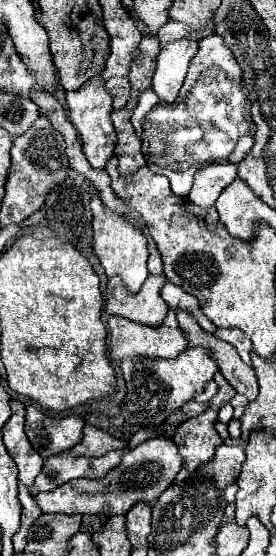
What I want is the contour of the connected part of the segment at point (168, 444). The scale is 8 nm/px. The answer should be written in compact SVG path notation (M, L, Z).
M152 438L144 444L138 444L132 450L126 450L122 462L112 468L104 478L90 480L78 478L56 490L36 494L36 504L42 512L62 512L62 514L94 514L94 516L110 516L110 514L126 514L136 502L154 502L176 478L180 472L182 460L176 444L170 438Z

